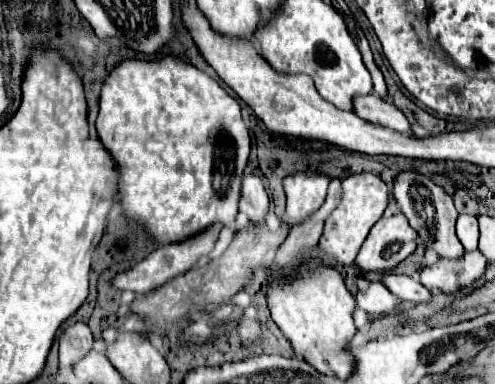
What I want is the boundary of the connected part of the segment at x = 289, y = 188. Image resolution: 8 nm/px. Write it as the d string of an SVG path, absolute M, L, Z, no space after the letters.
M295 172L283 180L283 188L287 194L287 210L283 222L289 226L299 224L309 214L313 214L325 200L329 176L321 172Z

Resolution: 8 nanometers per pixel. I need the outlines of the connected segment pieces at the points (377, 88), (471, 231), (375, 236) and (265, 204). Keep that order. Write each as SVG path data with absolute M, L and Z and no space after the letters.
M375 66L375 74L373 76L373 92L379 96L379 98L385 98L387 96L387 88L385 88L385 80L383 80L383 74L379 72L379 68Z
M459 214L457 218L457 236L465 250L475 250L479 242L479 226L477 218L471 214Z
M397 212L397 214L393 214L391 218L381 218L381 220L371 228L367 240L363 242L361 252L357 254L355 264L357 264L361 270L385 272L385 270L395 268L395 266L397 266L401 260L405 260L415 248L417 248L417 232L409 226L407 218L405 218L401 212Z
M245 174L241 184L241 198L239 198L239 210L251 220L251 222L263 222L269 208L269 198L263 188L263 182L255 174Z

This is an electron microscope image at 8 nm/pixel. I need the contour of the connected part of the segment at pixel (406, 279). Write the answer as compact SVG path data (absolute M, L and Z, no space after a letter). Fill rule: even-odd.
M385 274L383 276L383 284L403 302L413 302L413 304L419 304L423 300L429 300L431 298L431 292L427 292L423 288L423 284L411 276L401 276L401 274Z

